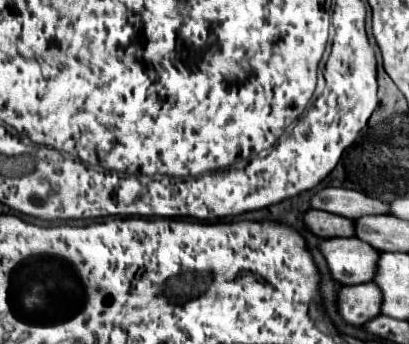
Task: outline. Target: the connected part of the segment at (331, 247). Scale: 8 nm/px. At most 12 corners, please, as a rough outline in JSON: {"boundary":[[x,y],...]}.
{"boundary":[[326,239],[320,245],[342,285],[374,281],[380,251],[366,241]]}

